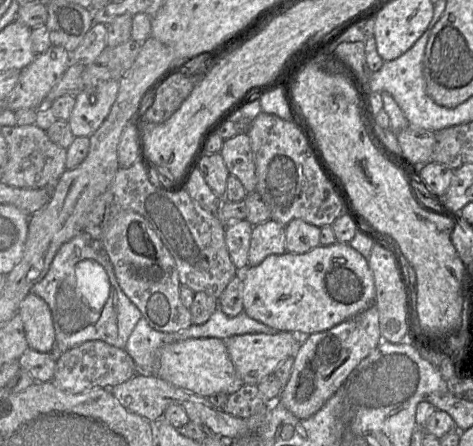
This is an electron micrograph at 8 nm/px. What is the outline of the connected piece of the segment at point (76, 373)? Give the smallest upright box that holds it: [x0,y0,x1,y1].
[53,340,139,394]

